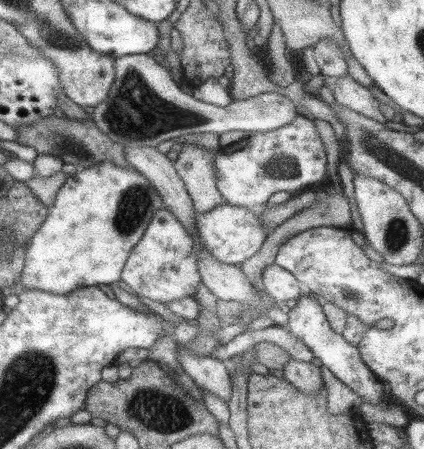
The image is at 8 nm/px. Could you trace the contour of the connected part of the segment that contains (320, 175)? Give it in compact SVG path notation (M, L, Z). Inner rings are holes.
M298 115L290 124L286 124L268 132L250 133L247 138L219 150L215 158L215 183L220 194L230 206L240 206L259 211L267 204L267 200L278 191L293 193L302 188L318 188L321 191L330 185L326 180L327 155L320 134L314 121Z

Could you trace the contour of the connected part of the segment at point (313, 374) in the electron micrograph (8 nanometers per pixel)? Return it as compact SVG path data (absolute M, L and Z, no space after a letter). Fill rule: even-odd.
M288 359L283 366L283 377L306 394L313 395L325 386L320 367L310 362Z

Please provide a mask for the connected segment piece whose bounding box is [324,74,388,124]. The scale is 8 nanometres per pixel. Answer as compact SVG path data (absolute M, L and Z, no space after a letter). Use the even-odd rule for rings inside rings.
M349 74L340 78L324 76L324 83L332 91L335 103L339 106L345 106L382 124L388 121L380 111L380 101L368 88L356 83Z

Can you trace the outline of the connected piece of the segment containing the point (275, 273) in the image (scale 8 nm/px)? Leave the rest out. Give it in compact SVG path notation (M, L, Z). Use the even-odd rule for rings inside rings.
M276 263L267 266L263 272L264 290L277 303L287 300L298 300L303 291L297 278Z

